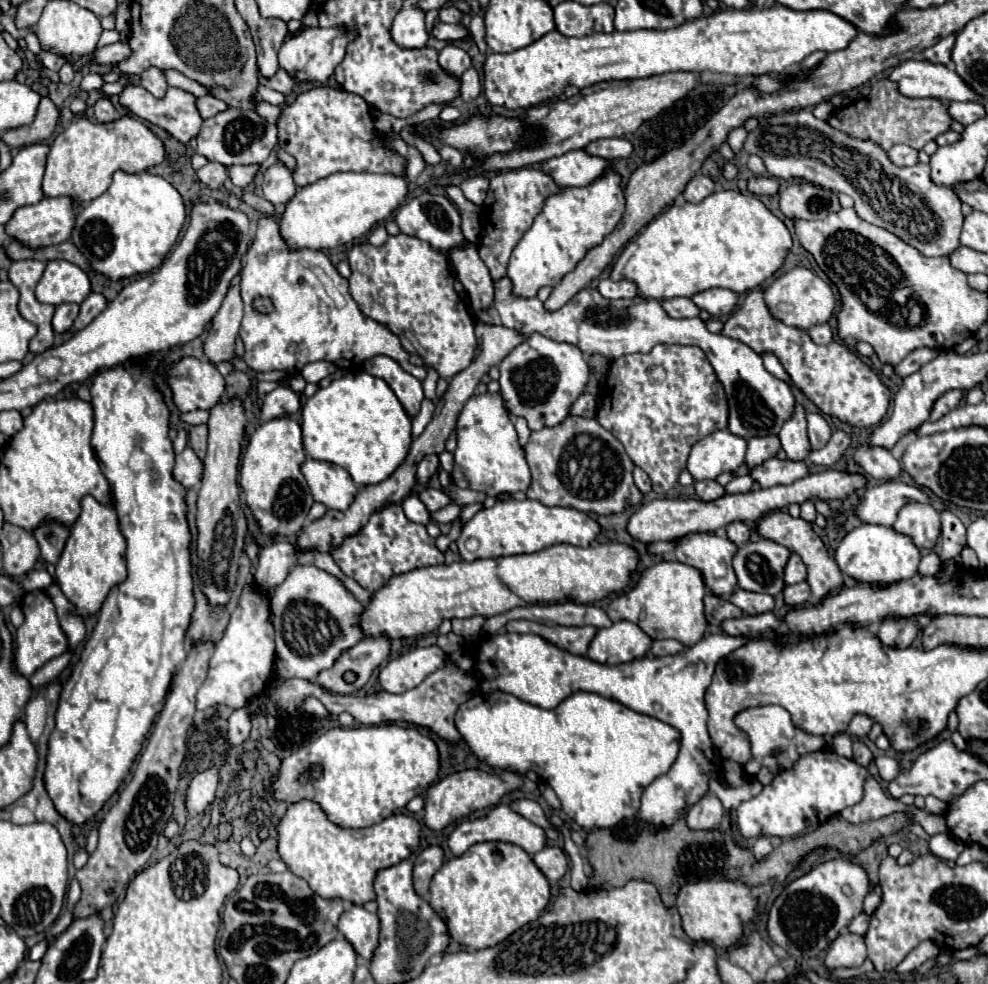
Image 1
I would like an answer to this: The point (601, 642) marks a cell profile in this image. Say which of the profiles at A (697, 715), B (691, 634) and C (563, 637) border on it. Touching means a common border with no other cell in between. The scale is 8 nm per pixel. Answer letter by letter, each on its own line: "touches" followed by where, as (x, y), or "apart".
A: touches (614, 664)
B: touches (637, 626)
C: touches (590, 642)

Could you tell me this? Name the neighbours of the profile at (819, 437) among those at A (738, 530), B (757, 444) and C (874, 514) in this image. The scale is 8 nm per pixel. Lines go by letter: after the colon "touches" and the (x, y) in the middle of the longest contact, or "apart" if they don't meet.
A: apart
B: apart
C: apart

